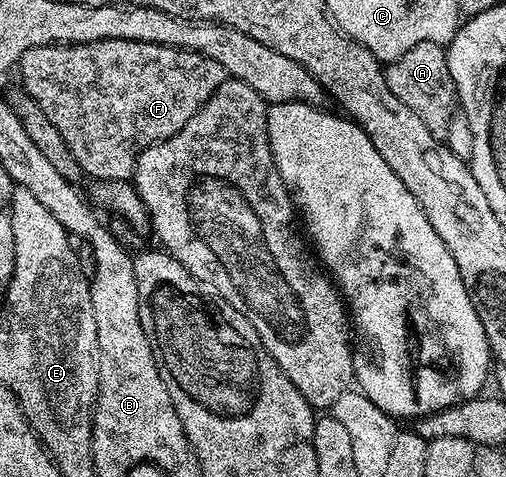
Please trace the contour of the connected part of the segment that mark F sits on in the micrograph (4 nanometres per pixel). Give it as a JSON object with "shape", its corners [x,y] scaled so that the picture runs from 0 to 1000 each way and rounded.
{"shape":[[[198,84],[196,88],[150,92],[148,96],[105,94],[55,101],[43,111],[34,145],[43,147],[42,187],[59,197],[63,210],[71,210],[71,218],[79,218],[79,235],[87,235],[87,243],[95,243],[95,252],[103,252],[103,260],[111,260],[111,277],[119,277],[119,285],[126,285],[126,302],[134,302],[134,310],[146,333],[154,338],[164,367],[176,369],[180,365],[182,371],[194,373],[186,377],[211,382],[239,382],[255,375],[265,363],[265,348],[273,340],[273,329],[281,325],[281,317],[291,314],[300,302],[348,285],[348,277],[356,277],[356,268],[364,268],[364,260],[372,260],[372,252],[379,252],[379,243],[387,243],[393,226],[423,199],[427,184],[435,184],[435,176],[451,170],[445,143],[427,134],[427,126],[419,126],[411,117],[391,113],[383,105],[358,105],[348,96],[318,96],[316,92],[271,88],[269,84]]]}

